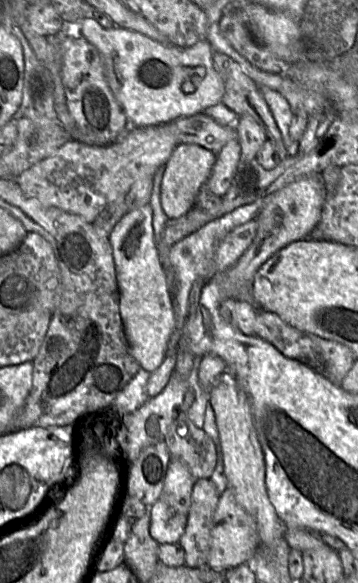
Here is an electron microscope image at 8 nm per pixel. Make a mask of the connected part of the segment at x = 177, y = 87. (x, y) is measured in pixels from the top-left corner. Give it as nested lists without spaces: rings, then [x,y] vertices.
[[[94,17],[81,22],[80,35],[102,54],[108,84],[128,118],[129,127],[156,126],[190,117],[222,101],[224,83],[215,69],[212,59],[214,51],[207,39],[189,48],[167,46],[139,32],[122,27],[105,29]]]

